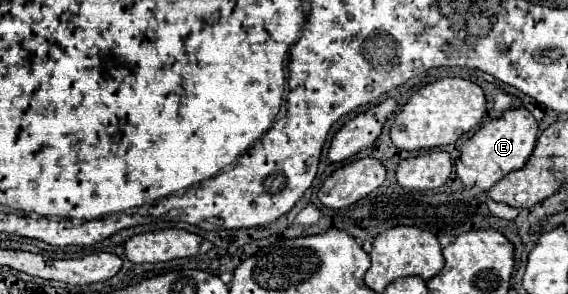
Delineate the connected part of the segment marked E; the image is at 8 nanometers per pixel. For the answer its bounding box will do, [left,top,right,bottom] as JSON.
[456,106,540,190]

